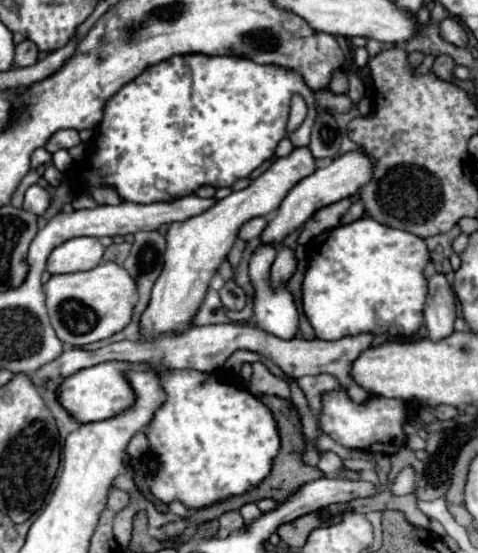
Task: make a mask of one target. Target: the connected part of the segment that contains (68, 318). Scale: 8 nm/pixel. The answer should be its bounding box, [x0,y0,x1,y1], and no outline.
[44,262,136,346]

